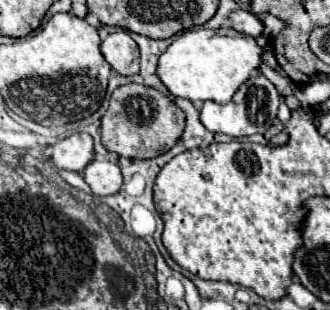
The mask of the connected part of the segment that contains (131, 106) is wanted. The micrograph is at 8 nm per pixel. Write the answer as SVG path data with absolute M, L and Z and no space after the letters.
M124 84L112 92L110 106L102 116L102 142L110 152L126 158L156 158L168 152L182 136L186 114L158 88Z

